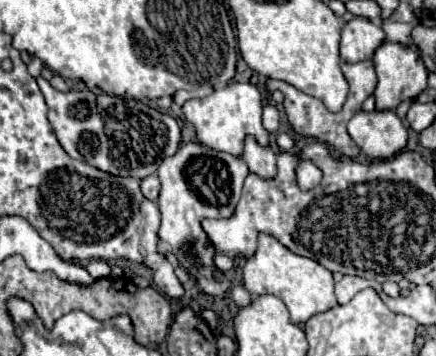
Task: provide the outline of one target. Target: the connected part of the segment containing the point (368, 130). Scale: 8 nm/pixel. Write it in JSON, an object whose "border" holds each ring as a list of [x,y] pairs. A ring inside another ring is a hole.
{"border":[[[359,111],[347,125],[349,137],[369,159],[389,159],[405,149],[407,127],[395,111]]]}

